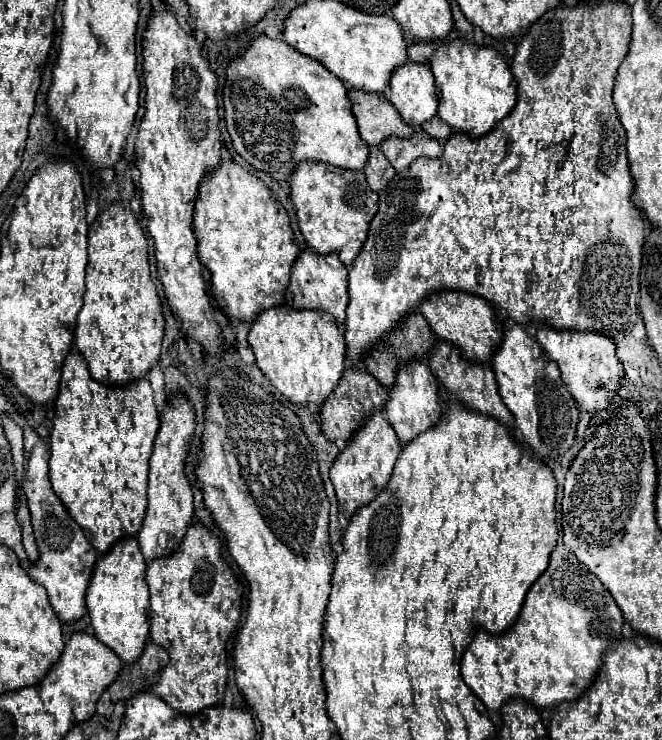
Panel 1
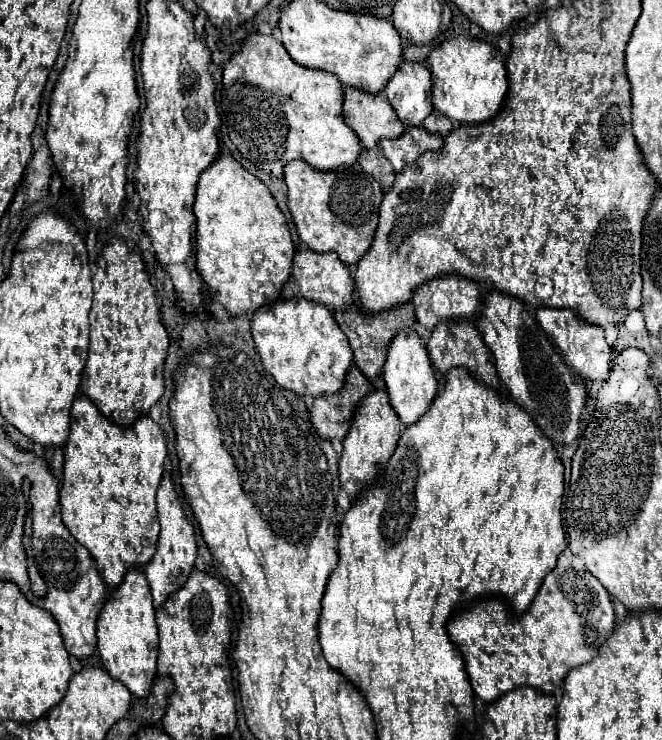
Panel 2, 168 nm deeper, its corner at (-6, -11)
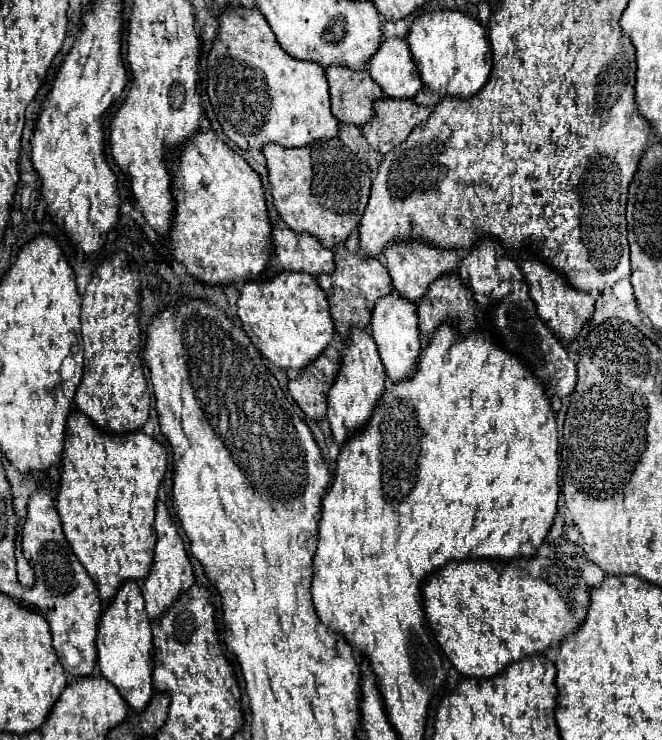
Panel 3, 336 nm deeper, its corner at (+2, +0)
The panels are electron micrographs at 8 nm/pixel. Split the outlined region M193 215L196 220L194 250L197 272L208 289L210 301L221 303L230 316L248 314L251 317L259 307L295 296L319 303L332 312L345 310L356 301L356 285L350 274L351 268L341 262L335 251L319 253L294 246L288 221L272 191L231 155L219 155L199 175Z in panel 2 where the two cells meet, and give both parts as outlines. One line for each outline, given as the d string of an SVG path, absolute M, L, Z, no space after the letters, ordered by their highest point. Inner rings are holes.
M219 155L199 175L193 215L196 220L195 265L208 289L210 301L221 303L232 317L243 314L251 317L259 307L266 307L281 299L281 289L291 276L297 247L292 241L286 216L265 183L246 171L241 162L231 155Z
M297 247L295 256L293 256L291 276L289 276L287 283L283 285L280 298L289 299L301 296L327 307L332 312L345 310L356 301L356 285L353 275L350 274L350 269L341 262L335 251L319 253L309 248L299 249Z

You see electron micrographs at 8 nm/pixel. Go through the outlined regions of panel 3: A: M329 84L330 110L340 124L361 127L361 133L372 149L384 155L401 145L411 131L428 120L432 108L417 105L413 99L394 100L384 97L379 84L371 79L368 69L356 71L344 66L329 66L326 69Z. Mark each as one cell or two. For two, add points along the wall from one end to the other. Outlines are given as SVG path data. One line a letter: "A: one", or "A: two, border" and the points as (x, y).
A: two, border (384, 97), (373, 105), (373, 114), (360, 126)

